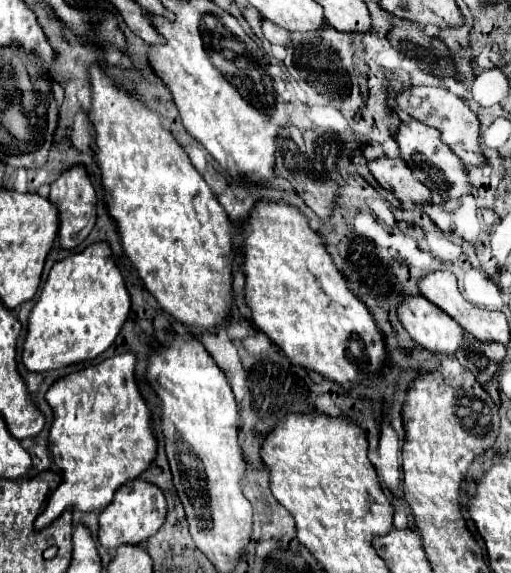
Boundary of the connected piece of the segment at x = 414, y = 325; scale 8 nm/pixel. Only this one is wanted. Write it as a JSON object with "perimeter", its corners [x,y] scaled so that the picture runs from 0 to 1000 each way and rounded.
{"perimeter":[[[798,518],[779,539],[779,553],[802,588],[845,616],[888,620],[912,606],[912,578],[904,567],[834,518]]]}

